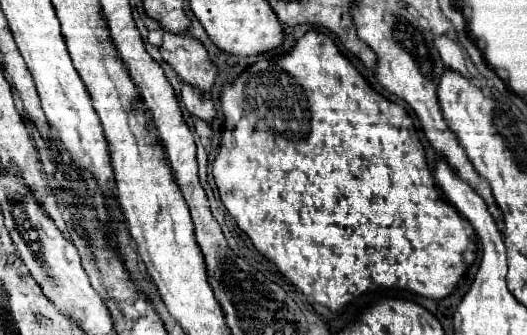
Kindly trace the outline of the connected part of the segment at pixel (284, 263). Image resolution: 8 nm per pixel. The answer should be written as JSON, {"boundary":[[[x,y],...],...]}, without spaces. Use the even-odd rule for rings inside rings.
{"boundary":[[[309,31],[285,57],[279,57],[271,69],[263,73],[243,73],[233,85],[225,85],[221,93],[221,109],[225,113],[225,125],[221,133],[221,147],[217,159],[213,161],[213,177],[219,197],[225,209],[237,221],[239,229],[253,241],[255,249],[263,253],[269,261],[273,261],[277,269],[305,295],[313,309],[325,319],[333,319],[357,297],[377,287],[405,289],[435,301],[445,299],[453,293],[467,267],[475,263],[479,251],[475,229],[471,229],[471,223],[445,199],[443,191],[429,173],[425,151],[413,127],[413,119],[401,105],[391,103],[383,95],[375,93],[361,77],[361,73],[347,61],[347,57],[339,53],[337,45],[327,35],[319,31]]]}

